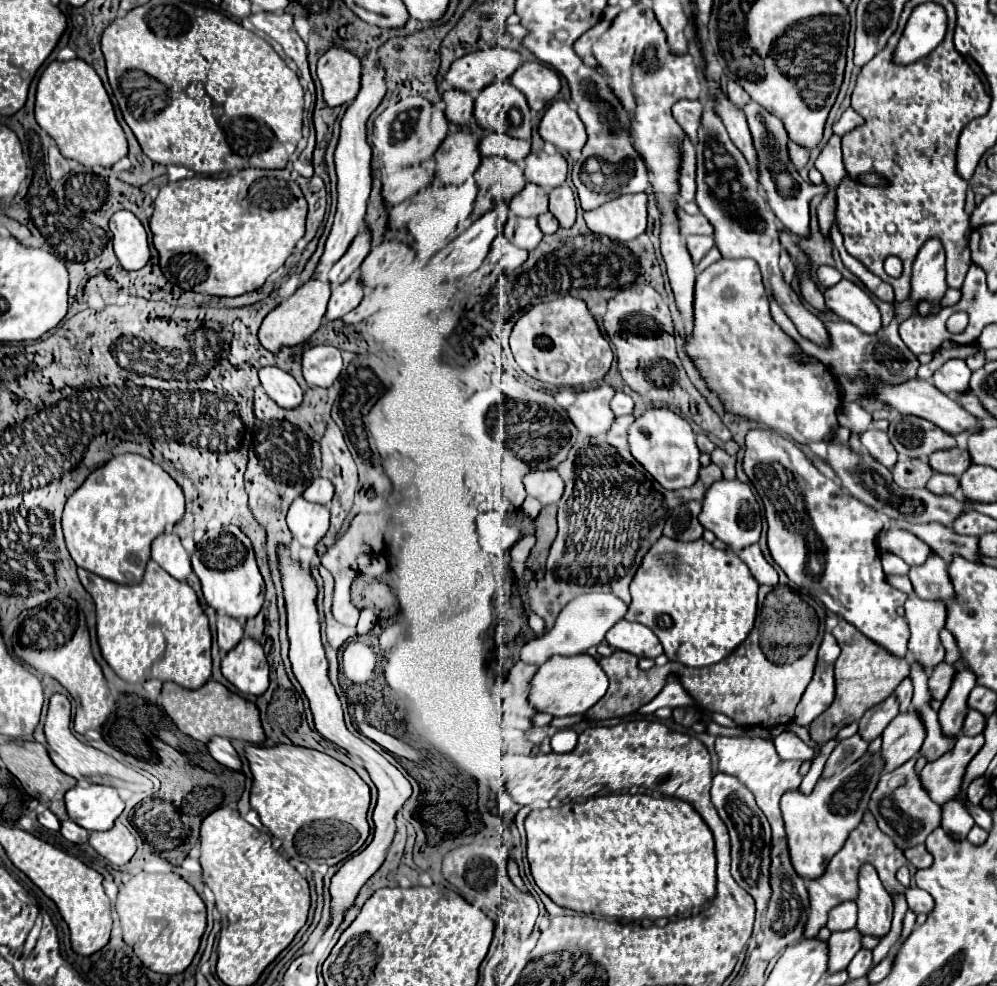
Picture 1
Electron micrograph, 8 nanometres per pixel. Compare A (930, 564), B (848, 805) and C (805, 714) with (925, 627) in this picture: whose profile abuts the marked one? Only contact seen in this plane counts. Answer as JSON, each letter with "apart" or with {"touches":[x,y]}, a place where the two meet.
{"A":{"touches":[927,599]},"B":"apart","C":"apart"}

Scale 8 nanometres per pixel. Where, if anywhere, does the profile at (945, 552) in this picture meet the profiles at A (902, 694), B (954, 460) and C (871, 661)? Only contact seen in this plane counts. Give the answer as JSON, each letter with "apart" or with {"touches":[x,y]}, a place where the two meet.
{"A":"apart","B":"apart","C":"apart"}

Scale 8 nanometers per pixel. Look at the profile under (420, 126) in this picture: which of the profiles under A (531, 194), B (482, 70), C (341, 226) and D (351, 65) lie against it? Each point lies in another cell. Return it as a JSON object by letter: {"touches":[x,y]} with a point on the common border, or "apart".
{"A":"apart","B":"apart","C":{"touches":[372,148]},"D":"apart"}

